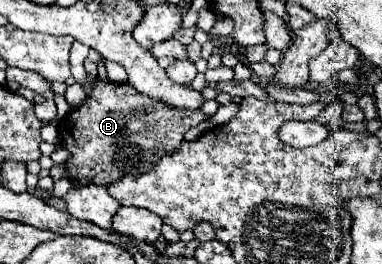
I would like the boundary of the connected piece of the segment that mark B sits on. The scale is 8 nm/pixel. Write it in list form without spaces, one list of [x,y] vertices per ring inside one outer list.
[[[87,75],[81,85],[89,83],[95,85],[87,93],[85,103],[79,109],[71,109],[59,123],[59,139],[71,151],[71,159],[51,169],[53,179],[87,177],[95,185],[109,185],[123,175],[145,173],[161,155],[181,145],[185,131],[207,119],[203,111],[177,111],[177,107],[165,107],[155,99],[139,95],[131,83],[111,83]]]

